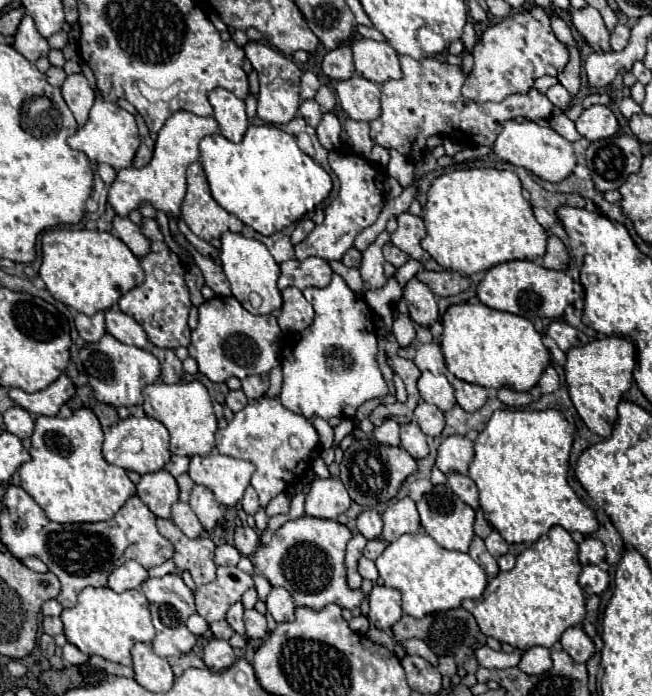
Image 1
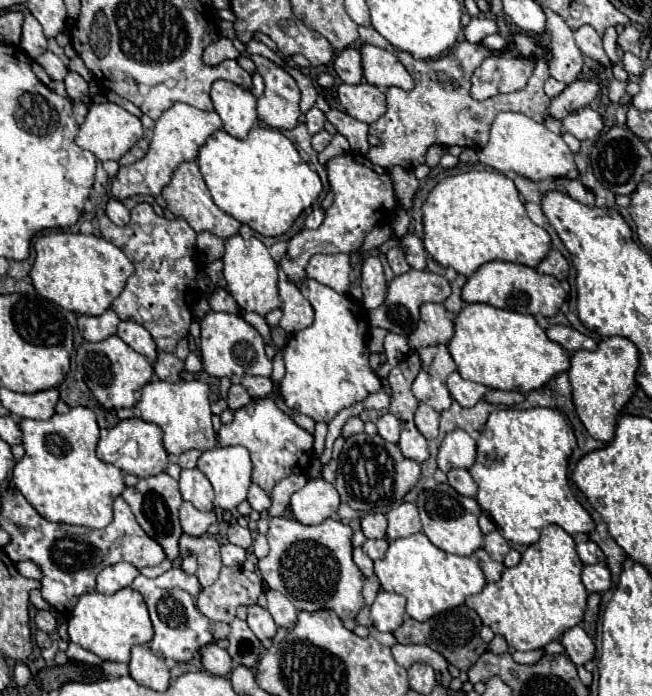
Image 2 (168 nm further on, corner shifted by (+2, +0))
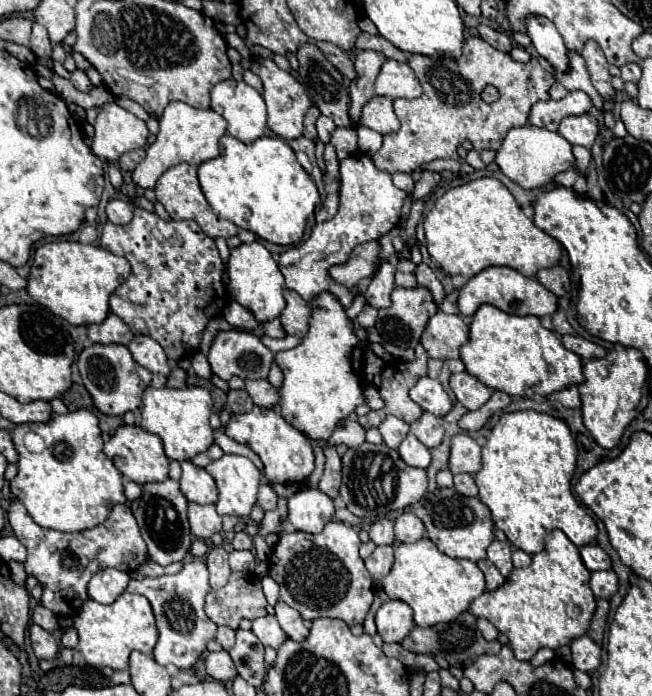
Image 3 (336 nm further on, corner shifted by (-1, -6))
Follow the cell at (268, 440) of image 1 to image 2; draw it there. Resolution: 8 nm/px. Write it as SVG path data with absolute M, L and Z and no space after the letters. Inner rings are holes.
M272 396L252 400L248 406L238 408L234 412L234 420L230 424L222 424L218 432L218 440L222 446L244 446L252 454L254 474L252 482L264 488L268 494L276 486L276 482L284 480L290 474L306 474L312 458L314 458L314 438L306 430L302 430L288 414L284 414L272 400Z

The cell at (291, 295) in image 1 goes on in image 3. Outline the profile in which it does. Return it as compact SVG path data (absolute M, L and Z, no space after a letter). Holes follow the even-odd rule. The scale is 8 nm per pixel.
M285 290L285 300L287 306L281 312L281 324L287 334L303 338L309 332L309 318L311 318L311 308L309 302L305 302L295 290Z

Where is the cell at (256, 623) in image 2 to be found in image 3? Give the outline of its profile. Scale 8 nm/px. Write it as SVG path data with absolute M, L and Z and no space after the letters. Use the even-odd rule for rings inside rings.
M275 616L255 618L253 620L253 634L261 640L263 646L271 646L275 650L287 640L287 634L281 630L281 626L279 626Z

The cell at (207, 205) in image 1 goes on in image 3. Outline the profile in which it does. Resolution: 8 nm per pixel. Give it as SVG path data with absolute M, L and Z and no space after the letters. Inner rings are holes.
M177 164L173 168L169 168L159 180L157 180L157 186L155 186L155 194L157 194L157 202L161 202L165 206L165 210L169 212L169 216L173 220L195 220L201 230L209 236L209 238L231 238L231 236L237 236L239 234L239 228L225 220L225 218L219 218L217 214L213 214L209 202L205 200L205 194L199 186L199 180L197 180L197 166L191 166L191 164Z

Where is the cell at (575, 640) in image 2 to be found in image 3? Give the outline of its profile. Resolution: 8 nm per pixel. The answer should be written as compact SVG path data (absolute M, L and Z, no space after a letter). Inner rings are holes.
M587 634L571 642L571 652L573 652L573 666L577 670L591 672L591 670L597 670L601 664L601 648Z

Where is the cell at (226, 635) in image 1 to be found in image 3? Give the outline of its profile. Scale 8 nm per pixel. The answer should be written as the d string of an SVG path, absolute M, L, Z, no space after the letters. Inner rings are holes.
M219 626L215 640L217 640L225 650L231 650L231 646L235 644L235 630L231 630L231 628L227 628L227 626Z

